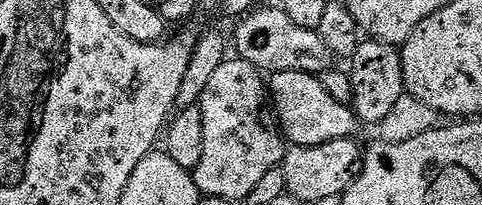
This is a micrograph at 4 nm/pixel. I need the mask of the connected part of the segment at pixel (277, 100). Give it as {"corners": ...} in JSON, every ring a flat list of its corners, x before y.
{"corners":[[281,72,270,75,269,98,280,131,291,146,310,146,334,138,349,138,356,133,355,111,350,105,333,100,333,96,325,92,322,81,314,74]]}

